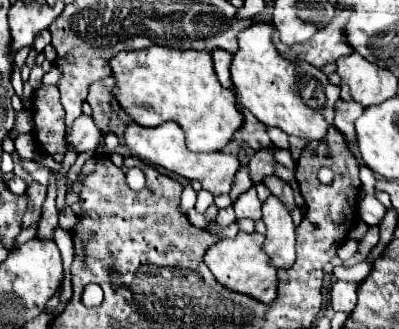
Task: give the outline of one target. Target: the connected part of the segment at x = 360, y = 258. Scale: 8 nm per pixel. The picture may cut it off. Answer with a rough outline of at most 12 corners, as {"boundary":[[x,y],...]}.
{"boundary":[[368,228],[358,242],[358,252],[342,266],[350,268],[364,262],[368,252],[378,244],[378,228]]}

